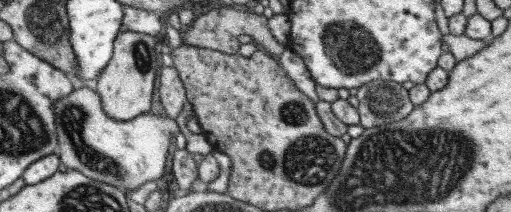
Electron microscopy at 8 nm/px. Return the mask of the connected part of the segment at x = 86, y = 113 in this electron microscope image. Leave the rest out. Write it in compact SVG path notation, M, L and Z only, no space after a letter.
M88 87L72 90L54 104L54 112L56 154L62 165L125 192L162 176L170 137L179 132L175 119L149 111L126 121L110 119L102 109L98 94Z

